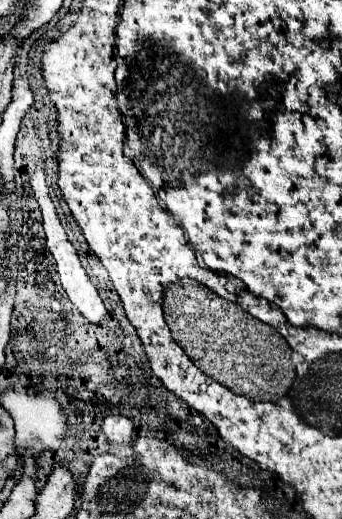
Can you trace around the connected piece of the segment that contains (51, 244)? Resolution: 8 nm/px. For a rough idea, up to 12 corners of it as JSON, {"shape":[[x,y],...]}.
{"shape":[[43,168],[31,172],[47,250],[61,286],[89,322],[107,314],[57,218]]}

